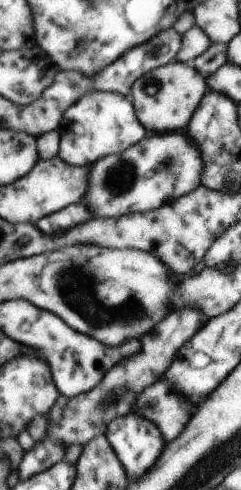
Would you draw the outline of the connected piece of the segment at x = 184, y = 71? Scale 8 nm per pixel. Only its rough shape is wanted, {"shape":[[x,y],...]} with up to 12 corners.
{"shape":[[192,64],[137,78],[131,102],[149,133],[185,132],[207,92]]}

